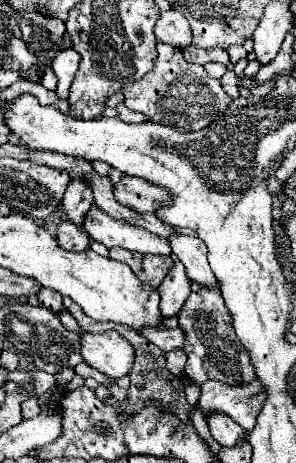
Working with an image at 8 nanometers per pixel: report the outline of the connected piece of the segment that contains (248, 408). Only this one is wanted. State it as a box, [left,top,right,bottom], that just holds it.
[200,378,264,432]

